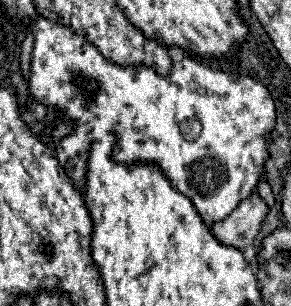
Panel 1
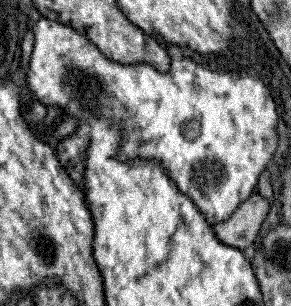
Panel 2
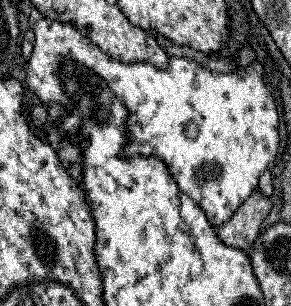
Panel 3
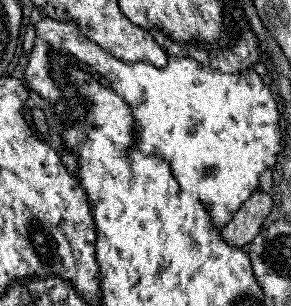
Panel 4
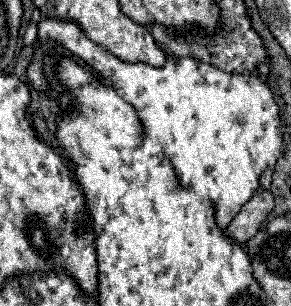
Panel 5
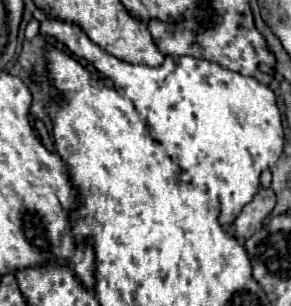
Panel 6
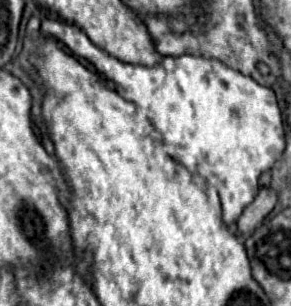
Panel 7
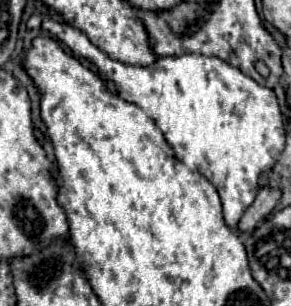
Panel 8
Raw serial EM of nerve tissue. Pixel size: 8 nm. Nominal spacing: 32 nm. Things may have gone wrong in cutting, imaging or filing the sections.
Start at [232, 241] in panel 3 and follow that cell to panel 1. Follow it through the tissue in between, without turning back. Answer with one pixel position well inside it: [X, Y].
[240, 231]

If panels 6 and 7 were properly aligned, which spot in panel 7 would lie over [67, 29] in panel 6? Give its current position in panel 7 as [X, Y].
[67, 29]

